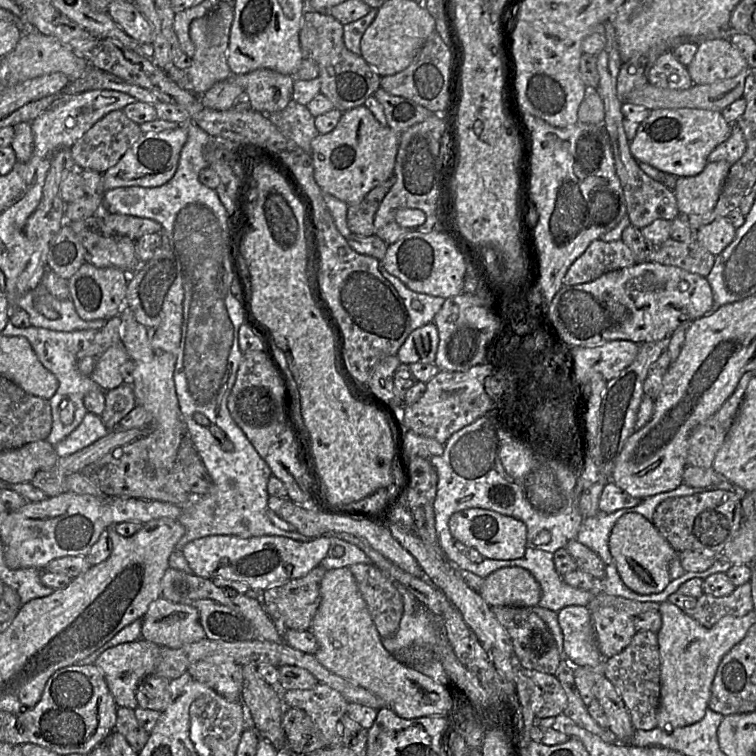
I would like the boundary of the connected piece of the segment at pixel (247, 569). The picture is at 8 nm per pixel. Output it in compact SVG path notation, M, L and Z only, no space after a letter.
M212 535L187 543L182 553L193 574L212 579L221 577L246 583L250 589L262 592L269 587L283 585L301 578L327 556L330 540L320 536L308 542L299 542L281 536L240 538L232 535Z

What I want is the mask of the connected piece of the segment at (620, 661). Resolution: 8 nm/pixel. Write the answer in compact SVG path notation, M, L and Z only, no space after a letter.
M637 631L623 651L605 660L604 676L619 692L635 730L649 731L657 727L661 696L661 657L656 633Z

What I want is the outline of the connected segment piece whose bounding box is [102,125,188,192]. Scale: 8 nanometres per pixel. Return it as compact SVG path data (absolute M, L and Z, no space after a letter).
M184 125L172 130L142 134L119 162L102 174L104 192L120 187L154 188L164 185L176 173L180 152L187 141L187 137L188 133Z

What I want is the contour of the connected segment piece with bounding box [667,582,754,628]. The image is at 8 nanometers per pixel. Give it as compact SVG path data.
M749 582L736 587L728 596L715 597L704 593L700 597L693 597L676 592L667 601L706 628L712 627L724 616L742 617L754 610Z

